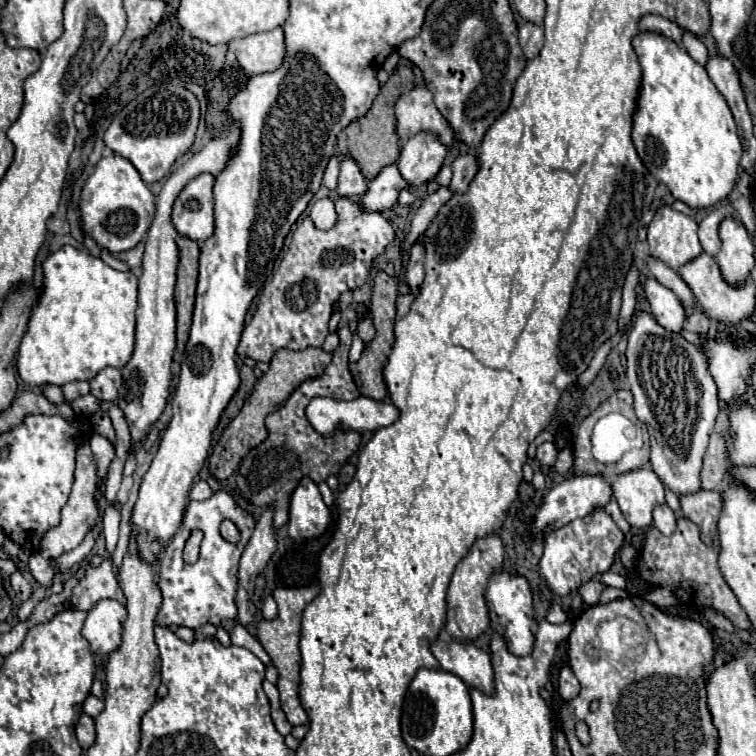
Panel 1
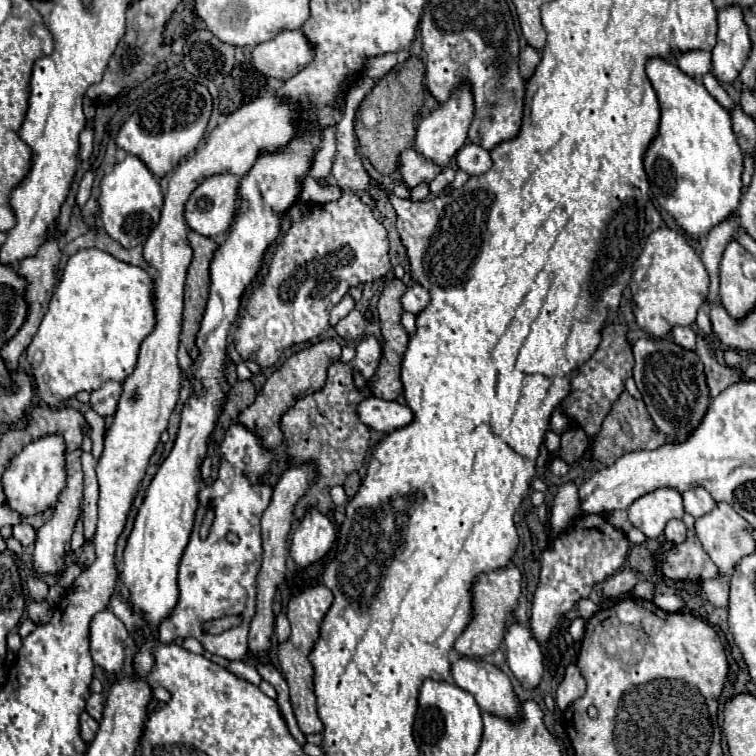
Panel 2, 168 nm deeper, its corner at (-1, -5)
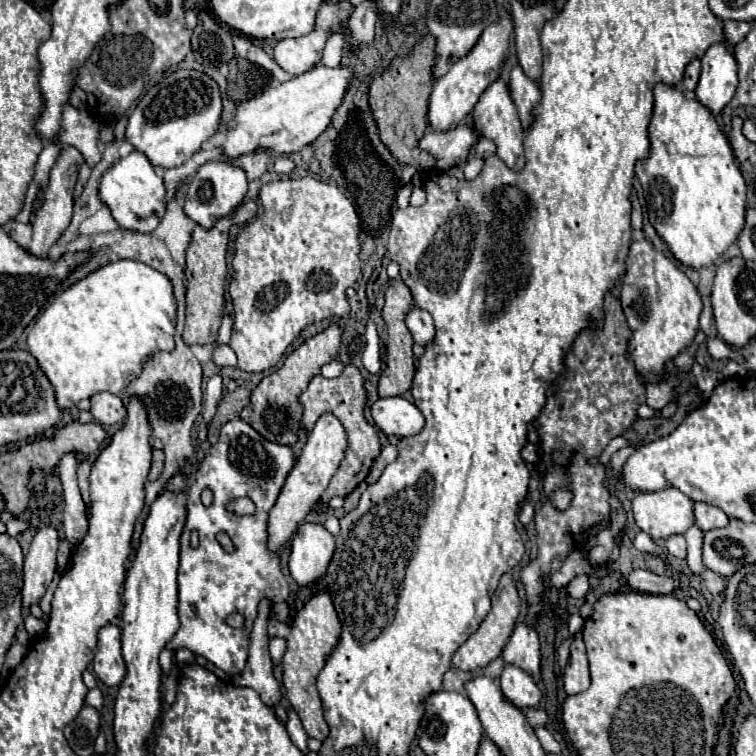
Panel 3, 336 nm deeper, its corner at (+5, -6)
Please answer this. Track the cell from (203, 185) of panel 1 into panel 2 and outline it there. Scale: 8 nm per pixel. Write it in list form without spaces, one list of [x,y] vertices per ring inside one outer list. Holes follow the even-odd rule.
[[[218,174],[206,178],[186,202],[186,224],[208,238],[224,234],[232,222],[238,202],[238,178],[232,174]]]

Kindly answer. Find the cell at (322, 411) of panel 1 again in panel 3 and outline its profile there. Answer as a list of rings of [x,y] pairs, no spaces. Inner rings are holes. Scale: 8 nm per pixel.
[[[404,397],[378,399],[372,405],[372,417],[380,431],[396,437],[418,435],[424,427],[424,415],[412,401]]]

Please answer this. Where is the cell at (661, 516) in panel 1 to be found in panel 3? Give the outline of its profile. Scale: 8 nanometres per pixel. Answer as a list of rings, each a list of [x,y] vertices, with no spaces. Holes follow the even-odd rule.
[[[672,535],[670,539],[666,539],[666,549],[676,559],[686,559],[686,541],[682,535]]]

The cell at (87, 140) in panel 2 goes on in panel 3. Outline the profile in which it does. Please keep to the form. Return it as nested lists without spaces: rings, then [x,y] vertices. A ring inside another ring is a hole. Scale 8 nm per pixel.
[[[64,147],[50,171],[50,183],[46,187],[46,191],[42,193],[42,203],[38,207],[38,211],[34,213],[34,235],[32,235],[32,243],[28,245],[28,249],[40,257],[48,257],[50,247],[56,243],[56,239],[62,235],[62,231],[68,227],[70,219],[72,219],[72,205],[74,205],[74,185],[78,181],[78,171],[80,165],[84,163],[82,153],[76,147]]]

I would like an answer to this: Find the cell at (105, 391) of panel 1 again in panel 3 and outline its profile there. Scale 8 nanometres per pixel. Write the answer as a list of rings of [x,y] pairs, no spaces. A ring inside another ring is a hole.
[[[96,393],[92,399],[92,409],[90,413],[94,415],[94,419],[104,425],[104,427],[112,427],[112,425],[120,425],[126,417],[126,407],[122,403],[122,399],[118,395],[112,393]]]

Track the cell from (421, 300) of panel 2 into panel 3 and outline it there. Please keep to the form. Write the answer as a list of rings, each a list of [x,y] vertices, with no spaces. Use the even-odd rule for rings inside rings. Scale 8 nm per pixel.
[[[414,307],[414,309],[408,313],[406,325],[408,325],[414,341],[416,341],[418,345],[422,345],[422,347],[426,347],[426,345],[434,339],[434,335],[436,335],[432,317],[430,317],[426,311],[418,309],[418,307]]]

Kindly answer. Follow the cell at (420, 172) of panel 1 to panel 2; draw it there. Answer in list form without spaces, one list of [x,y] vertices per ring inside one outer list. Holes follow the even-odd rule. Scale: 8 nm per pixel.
[[[462,86],[462,90],[458,90],[448,102],[438,104],[438,108],[434,112],[430,112],[426,118],[422,118],[416,126],[416,138],[414,138],[414,150],[434,162],[436,166],[448,166],[450,160],[454,158],[454,154],[466,144],[466,132],[472,120],[472,112],[474,112],[474,102],[472,102],[472,94],[468,86]]]

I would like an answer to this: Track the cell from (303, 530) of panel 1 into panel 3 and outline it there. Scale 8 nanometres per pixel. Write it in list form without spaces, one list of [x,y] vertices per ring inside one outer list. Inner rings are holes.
[[[300,525],[292,541],[292,555],[288,561],[294,581],[302,587],[308,587],[322,579],[332,561],[334,549],[334,535],[330,535],[322,525]]]

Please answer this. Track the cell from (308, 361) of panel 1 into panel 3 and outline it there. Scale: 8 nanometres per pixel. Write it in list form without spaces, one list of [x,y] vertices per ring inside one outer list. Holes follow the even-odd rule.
[[[332,323],[322,333],[304,341],[296,351],[292,351],[286,357],[286,361],[280,369],[276,369],[272,375],[264,377],[258,383],[258,387],[252,391],[250,405],[246,409],[250,413],[242,411],[240,417],[250,427],[254,427],[264,439],[268,439],[272,443],[280,443],[280,445],[294,445],[298,441],[298,435],[302,433],[302,405],[298,403],[298,397],[308,387],[312,377],[320,375],[322,365],[336,359],[340,341],[342,341],[342,327],[338,323]]]

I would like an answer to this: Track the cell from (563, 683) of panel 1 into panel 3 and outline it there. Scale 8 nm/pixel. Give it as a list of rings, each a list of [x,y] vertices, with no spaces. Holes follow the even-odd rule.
[[[574,637],[570,643],[570,659],[564,673],[564,691],[568,695],[582,693],[590,687],[590,671],[582,637]]]

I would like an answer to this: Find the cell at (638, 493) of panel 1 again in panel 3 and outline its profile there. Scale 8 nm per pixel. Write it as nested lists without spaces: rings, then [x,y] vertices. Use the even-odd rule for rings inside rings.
[[[676,487],[638,493],[632,501],[636,525],[654,541],[684,535],[694,525],[694,501]]]

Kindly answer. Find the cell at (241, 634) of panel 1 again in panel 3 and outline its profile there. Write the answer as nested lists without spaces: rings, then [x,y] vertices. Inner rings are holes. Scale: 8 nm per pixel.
[[[288,711],[288,725],[286,725],[286,731],[288,731],[292,743],[302,751],[302,755],[308,755],[308,747],[306,747],[308,735],[306,735],[306,731],[304,731],[304,727],[302,727],[302,721],[298,719],[298,715],[296,715],[294,711]]]

